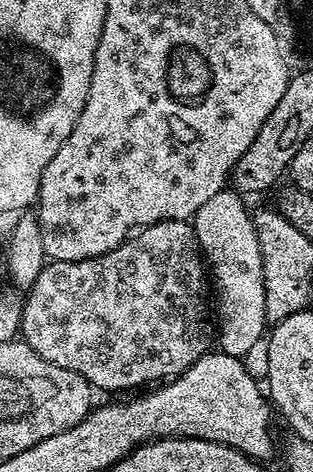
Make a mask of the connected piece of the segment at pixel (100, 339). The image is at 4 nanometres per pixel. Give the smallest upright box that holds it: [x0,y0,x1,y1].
[19,219,213,393]

